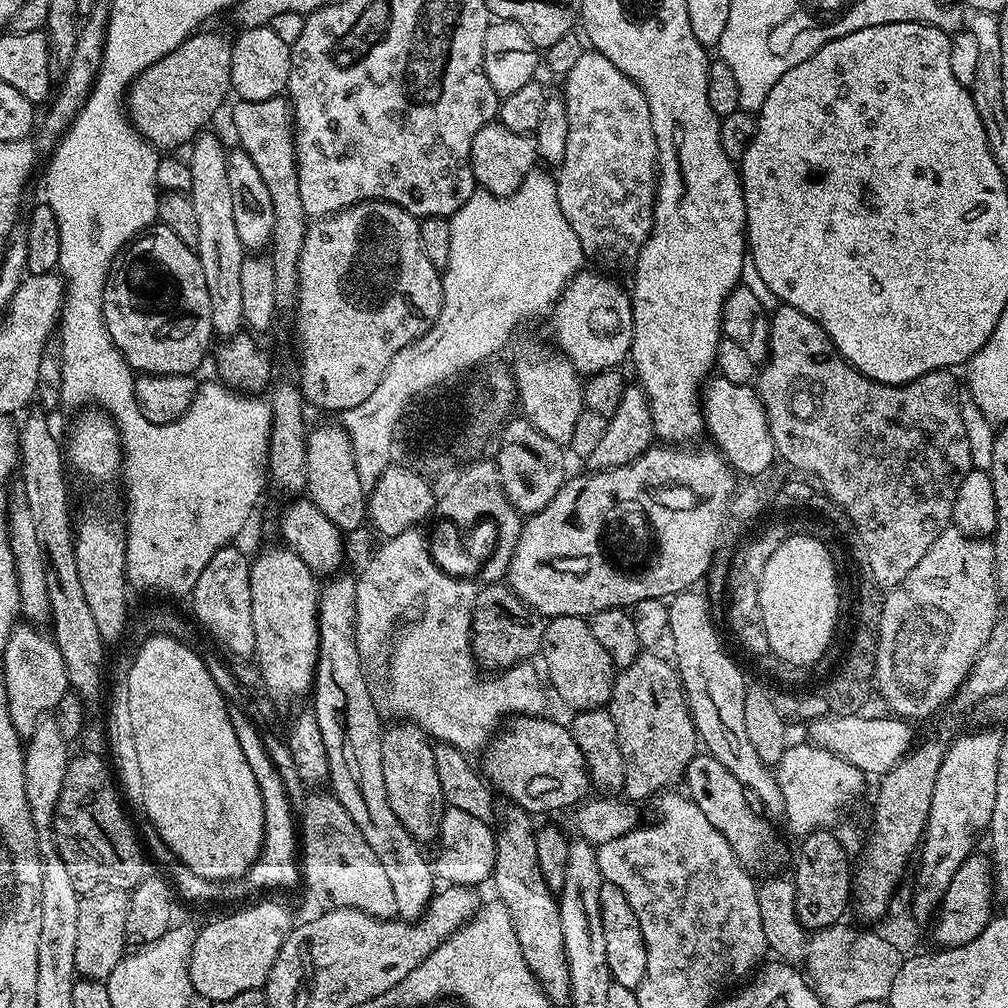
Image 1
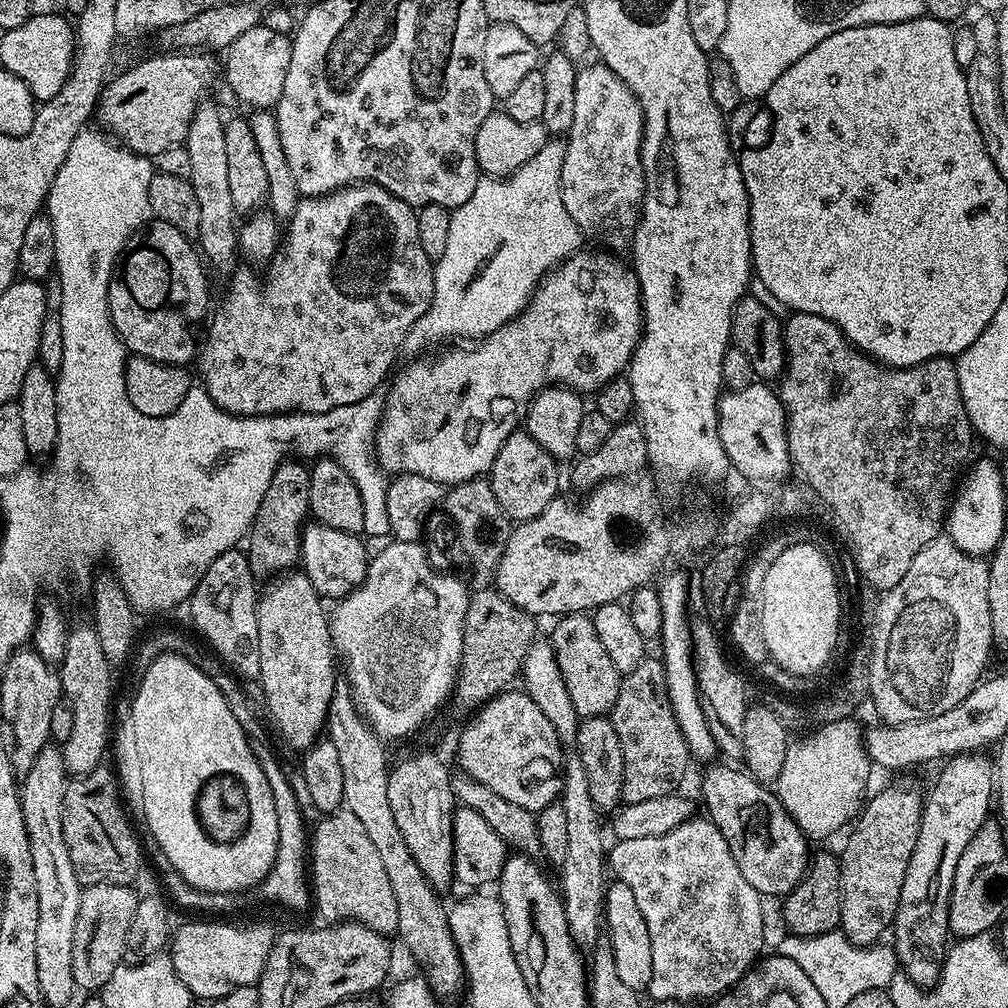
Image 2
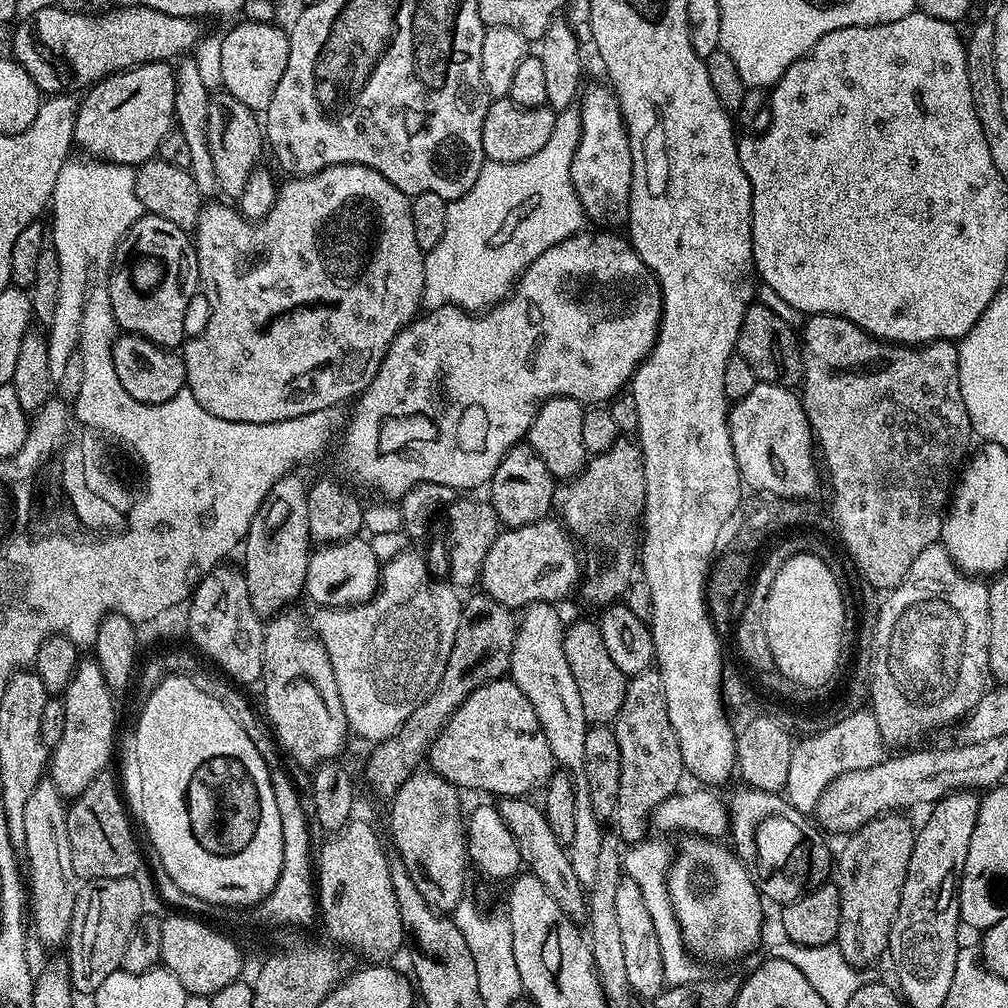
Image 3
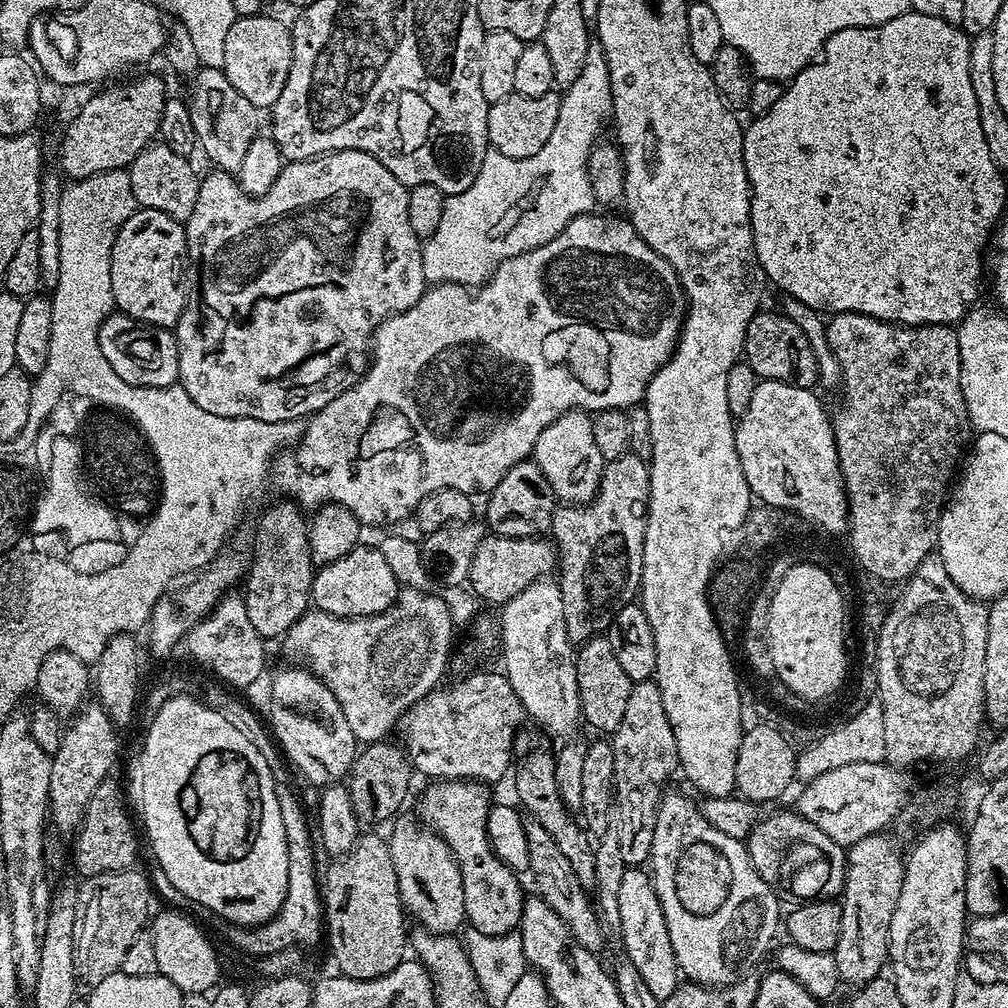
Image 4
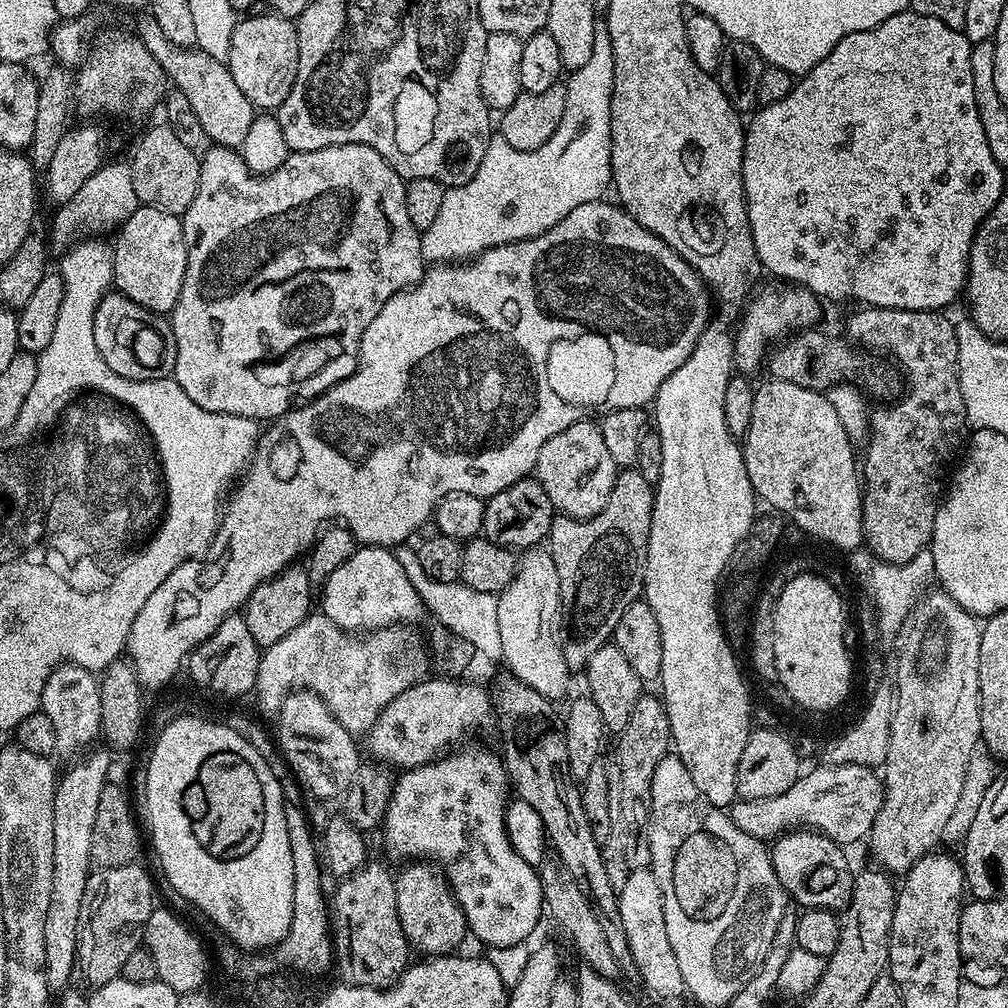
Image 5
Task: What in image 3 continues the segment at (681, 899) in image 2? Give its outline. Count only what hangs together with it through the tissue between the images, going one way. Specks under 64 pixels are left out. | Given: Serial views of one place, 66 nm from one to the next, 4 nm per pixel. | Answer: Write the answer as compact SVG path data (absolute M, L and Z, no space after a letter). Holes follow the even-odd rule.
M645 838L640 843L631 845L623 853L622 872L627 879L638 882L638 890L642 890L642 902L646 902L646 910L650 910L650 918L654 922L654 934L658 934L658 950L662 950L665 985L693 984L695 980L701 979L701 961L684 947L684 939L668 893L668 868L673 862L674 852L662 841L652 839Z

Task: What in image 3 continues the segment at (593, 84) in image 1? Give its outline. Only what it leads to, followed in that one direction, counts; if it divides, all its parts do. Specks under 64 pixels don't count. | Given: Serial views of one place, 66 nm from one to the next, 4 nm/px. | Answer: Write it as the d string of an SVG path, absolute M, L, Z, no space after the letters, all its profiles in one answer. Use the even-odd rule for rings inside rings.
M603 87L589 92L587 89L578 104L580 141L572 163L572 185L589 221L597 220L600 226L616 226L612 224L623 225L628 219L632 155L628 127L624 125L616 93L611 87Z

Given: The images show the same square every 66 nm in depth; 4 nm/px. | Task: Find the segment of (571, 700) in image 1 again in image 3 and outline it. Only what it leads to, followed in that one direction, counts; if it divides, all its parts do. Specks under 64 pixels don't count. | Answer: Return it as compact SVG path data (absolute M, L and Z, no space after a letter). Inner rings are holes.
M595 619L569 623L564 629L564 649L570 674L574 674L574 682L578 682L582 714L586 714L589 725L611 725L616 719L618 710L622 710L629 677L624 676L622 670L618 670L618 666L614 666L613 660L610 659L606 645L602 643L599 623Z

